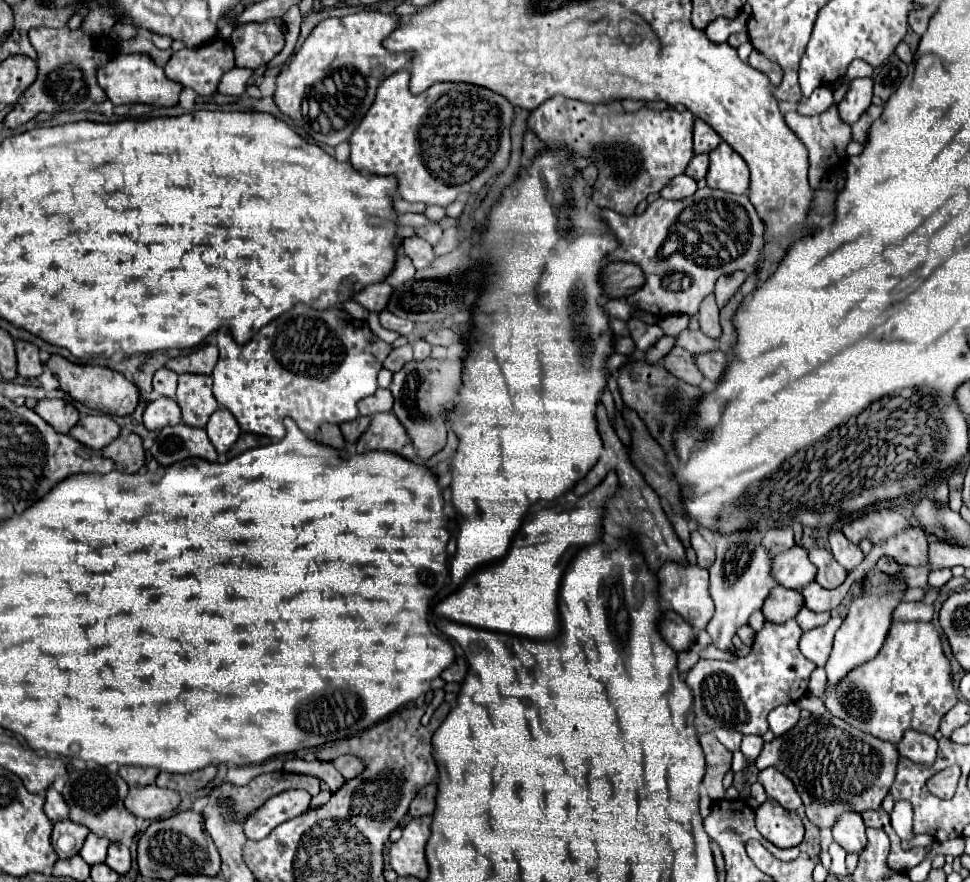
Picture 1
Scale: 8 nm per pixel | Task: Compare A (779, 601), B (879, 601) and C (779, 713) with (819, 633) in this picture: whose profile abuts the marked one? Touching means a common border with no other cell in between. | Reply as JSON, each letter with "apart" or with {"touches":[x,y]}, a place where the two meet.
{"A":"apart","B":{"touches":[832,642]},"C":"apart"}

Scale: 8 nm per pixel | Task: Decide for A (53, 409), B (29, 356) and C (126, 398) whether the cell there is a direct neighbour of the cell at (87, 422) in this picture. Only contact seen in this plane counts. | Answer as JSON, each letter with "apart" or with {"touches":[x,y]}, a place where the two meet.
{"A":{"touches":[74,425]},"B":"apart","C":{"touches":[107,414]}}

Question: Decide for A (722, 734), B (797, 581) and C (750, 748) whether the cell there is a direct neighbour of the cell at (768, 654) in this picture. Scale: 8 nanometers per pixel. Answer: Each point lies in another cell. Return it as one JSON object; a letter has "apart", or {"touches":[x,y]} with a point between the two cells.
{"A":{"touches":[729,728]},"B":"apart","C":{"touches":[753,734]}}

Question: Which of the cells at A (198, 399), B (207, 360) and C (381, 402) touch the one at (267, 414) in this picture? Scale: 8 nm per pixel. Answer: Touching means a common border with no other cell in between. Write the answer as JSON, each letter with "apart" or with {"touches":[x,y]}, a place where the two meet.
{"A":{"touches":[212,391]},"B":{"touches":[217,358]},"C":{"touches":[362,399]}}

